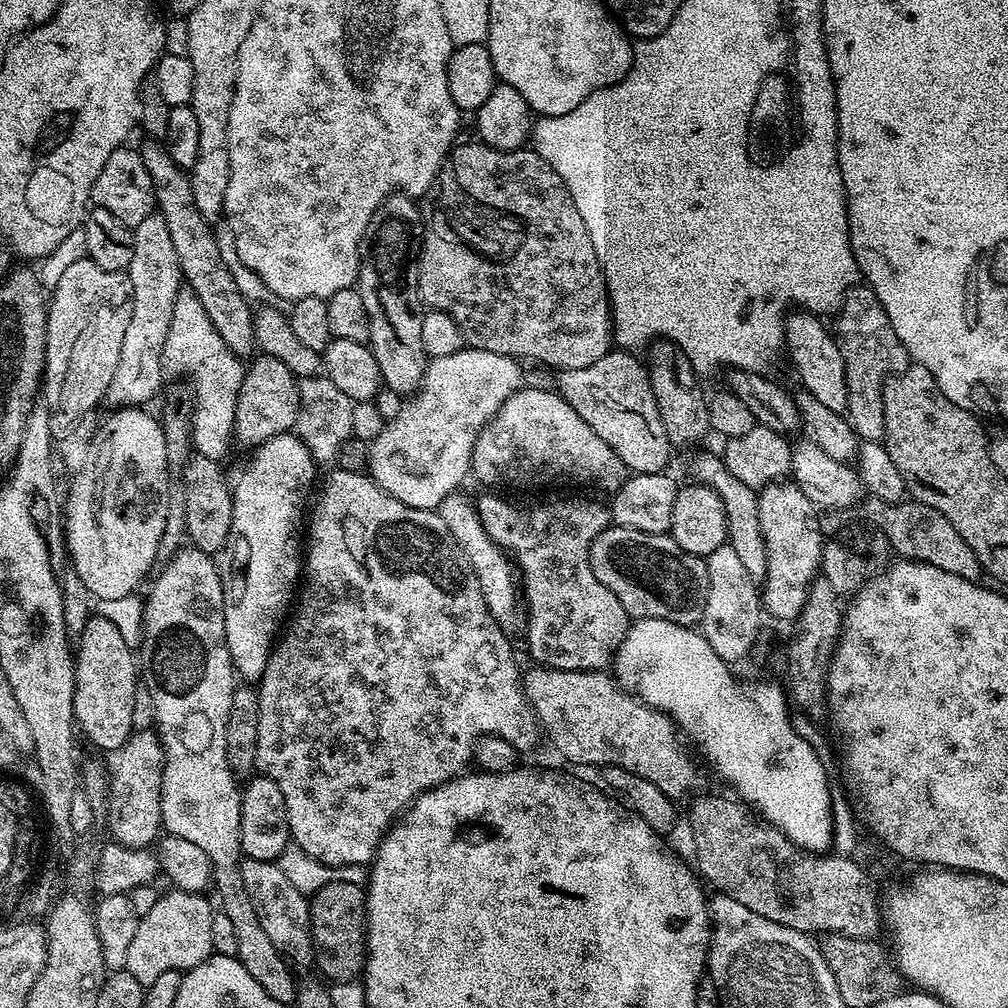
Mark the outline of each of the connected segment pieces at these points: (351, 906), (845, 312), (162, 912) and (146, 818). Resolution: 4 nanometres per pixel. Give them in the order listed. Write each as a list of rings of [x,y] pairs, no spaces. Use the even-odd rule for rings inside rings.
[[[330,882],[322,886],[322,890],[311,893],[308,909],[312,943],[316,946],[314,964],[317,969],[320,967],[319,975],[325,981],[338,984],[360,980],[368,951],[368,902],[365,889],[350,882]]]
[[[867,286],[849,288],[834,319],[836,319],[834,335],[842,350],[842,358],[846,366],[848,425],[854,429],[861,441],[883,441],[886,430],[884,383],[888,377],[908,371],[910,357],[906,346],[902,346],[898,334],[894,334],[894,326],[890,326],[890,318],[886,318],[886,310],[882,310],[882,302],[878,302],[874,290]]]
[[[168,890],[165,896],[164,893],[157,895],[154,907],[140,917],[138,931],[126,954],[126,970],[134,974],[140,984],[146,986],[154,982],[166,974],[166,970],[183,974],[213,955],[210,922],[214,908],[208,905],[206,897],[198,892]]]
[[[152,730],[133,731],[128,741],[111,753],[107,759],[106,821],[108,820],[108,832],[112,835],[109,837],[126,848],[148,848],[151,840],[155,841],[162,832],[160,795],[162,794],[164,748],[160,744],[160,737]]]

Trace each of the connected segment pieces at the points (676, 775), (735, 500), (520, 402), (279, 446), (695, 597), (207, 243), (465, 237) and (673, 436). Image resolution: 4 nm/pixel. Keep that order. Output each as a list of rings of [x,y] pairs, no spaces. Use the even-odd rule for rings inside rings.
[[[532,666],[529,672],[523,673],[522,687],[530,706],[536,711],[540,727],[546,733],[547,739],[549,736],[556,743],[557,750],[570,763],[600,764],[599,766],[630,770],[630,774],[638,774],[638,778],[654,782],[654,786],[658,786],[662,794],[677,802],[683,801],[683,796],[691,797],[691,792],[699,786],[701,765],[694,759],[691,751],[688,753],[684,749],[685,741],[676,723],[665,712],[643,704],[637,696],[620,687],[607,671],[571,672]]]
[[[700,452],[692,460],[691,479],[698,484],[710,486],[722,498],[722,506],[726,506],[726,526],[728,539],[726,543],[738,554],[738,559],[743,562],[750,578],[757,582],[763,581],[766,574],[766,542],[762,538],[762,526],[758,522],[758,508],[756,498],[757,489],[738,482],[730,470],[726,470],[723,459],[712,452]]]
[[[524,386],[506,398],[496,417],[474,442],[471,475],[484,484],[496,484],[499,480],[504,484],[528,484],[532,479],[569,476],[580,484],[593,484],[607,494],[615,494],[626,479],[624,463],[578,418],[578,410],[567,404],[559,391],[547,392],[546,389]]]
[[[292,432],[270,437],[266,443],[259,444],[251,456],[252,461],[245,466],[244,473],[234,480],[228,544],[236,555],[236,568],[240,572],[233,574],[232,581],[227,581],[224,597],[226,646],[232,655],[232,666],[236,675],[244,682],[259,681],[266,670],[268,654],[281,631],[282,621],[289,615],[290,605],[302,576],[302,529],[306,524],[304,503],[308,500],[308,491],[311,490],[318,471],[316,459],[300,437]]]
[[[609,526],[598,534],[598,538],[594,538],[590,546],[590,566],[594,570],[594,578],[598,578],[598,582],[602,582],[602,586],[606,586],[606,590],[610,590],[618,602],[622,602],[629,617],[641,620],[662,618],[666,622],[696,626],[706,610],[706,594],[710,594],[707,559],[682,550],[671,535]]]
[[[147,143],[139,145],[138,151],[142,162],[146,162],[146,171],[150,173],[158,214],[166,218],[166,226],[170,229],[170,242],[174,242],[174,254],[178,254],[178,266],[183,283],[197,296],[226,346],[236,356],[251,357],[256,348],[252,321],[254,308],[239,290],[234,274],[226,268],[225,262],[222,262],[213,225],[207,224],[202,214],[198,214],[198,206],[194,204],[192,177],[185,169],[176,165],[174,158],[170,158],[163,143]]]
[[[457,143],[448,154],[448,159],[436,175],[436,181],[428,189],[422,200],[424,218],[424,245],[420,248],[420,265],[418,266],[418,290],[420,299],[429,309],[437,312],[449,312],[454,322],[464,335],[467,347],[478,350],[490,350],[513,358],[529,356],[540,364],[550,364],[555,370],[578,370],[582,366],[594,366],[613,347],[612,306],[608,303],[608,287],[604,281],[604,271],[594,254],[594,242],[590,242],[590,230],[566,190],[566,182],[531,147],[515,148],[512,152],[503,152],[489,144]]]
[[[663,338],[655,341],[647,349],[646,367],[652,377],[654,402],[662,414],[662,426],[666,426],[668,440],[673,446],[696,444],[710,432],[710,414],[708,413],[709,397],[704,396],[704,388],[699,384],[698,373],[692,369],[690,358],[678,345]]]

